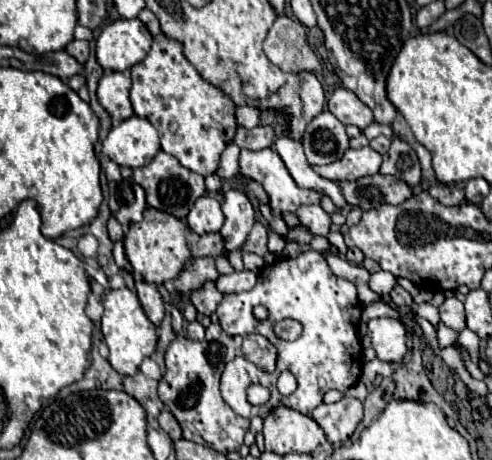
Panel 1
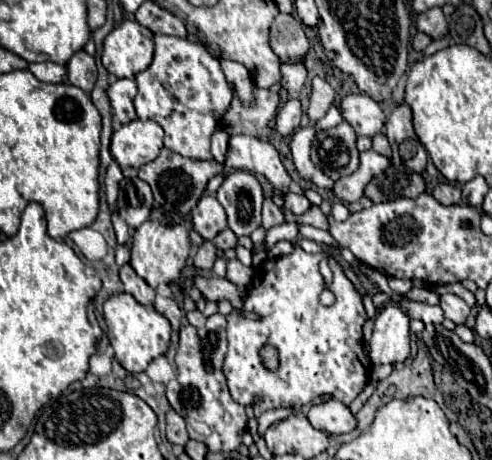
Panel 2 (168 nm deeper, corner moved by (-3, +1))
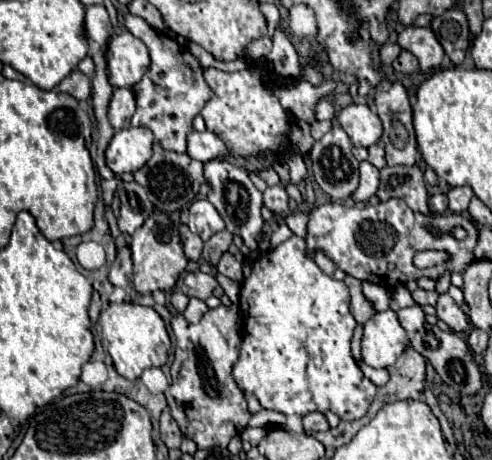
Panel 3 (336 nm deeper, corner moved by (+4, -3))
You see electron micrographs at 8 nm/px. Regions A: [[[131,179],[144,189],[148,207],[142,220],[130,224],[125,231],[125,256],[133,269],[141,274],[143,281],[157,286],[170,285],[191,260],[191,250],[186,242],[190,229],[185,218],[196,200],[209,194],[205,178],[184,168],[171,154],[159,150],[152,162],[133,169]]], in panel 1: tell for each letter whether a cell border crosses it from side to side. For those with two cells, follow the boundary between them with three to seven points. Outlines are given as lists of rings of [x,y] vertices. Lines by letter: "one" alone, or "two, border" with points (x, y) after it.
A: two, border (148, 206), (170, 213), (184, 221)

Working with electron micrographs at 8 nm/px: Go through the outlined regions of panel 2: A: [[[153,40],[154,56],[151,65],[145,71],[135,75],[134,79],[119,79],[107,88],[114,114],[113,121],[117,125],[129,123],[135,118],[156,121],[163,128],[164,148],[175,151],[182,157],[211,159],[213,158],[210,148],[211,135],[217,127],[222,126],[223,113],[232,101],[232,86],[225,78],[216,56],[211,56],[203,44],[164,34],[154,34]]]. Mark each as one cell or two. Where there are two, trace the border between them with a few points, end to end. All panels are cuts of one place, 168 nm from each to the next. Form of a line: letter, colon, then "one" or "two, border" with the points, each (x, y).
A: two, border (134, 79), (137, 91), (132, 102), (137, 117)

